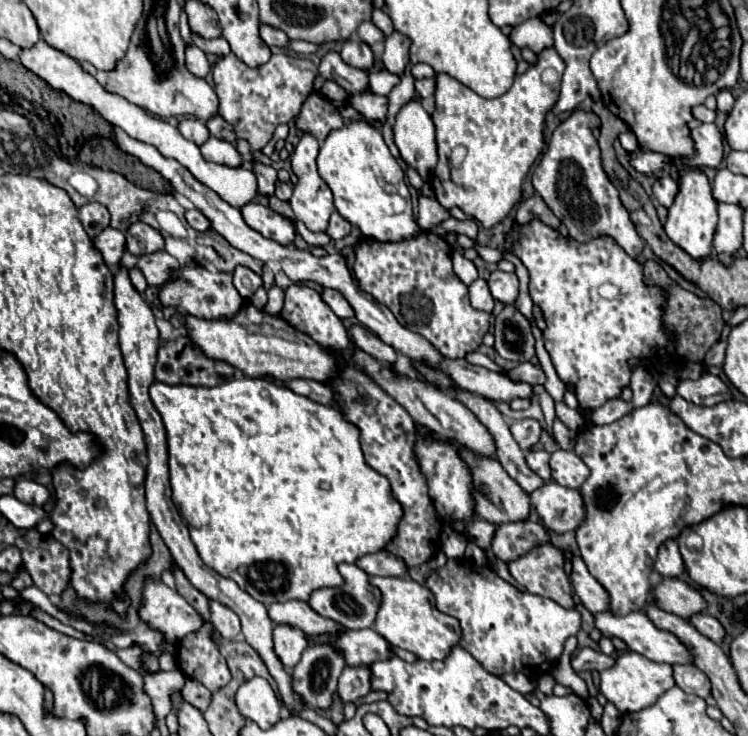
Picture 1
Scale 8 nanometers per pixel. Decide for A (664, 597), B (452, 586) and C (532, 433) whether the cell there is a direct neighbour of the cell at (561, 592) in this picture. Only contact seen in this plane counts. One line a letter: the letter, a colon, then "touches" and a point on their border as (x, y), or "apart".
A: apart
B: touches (549, 599)
C: apart

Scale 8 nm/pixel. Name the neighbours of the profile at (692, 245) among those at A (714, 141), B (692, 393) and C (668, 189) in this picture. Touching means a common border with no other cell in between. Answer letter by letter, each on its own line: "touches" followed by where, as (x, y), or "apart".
A: touches (691, 166)
B: apart
C: touches (675, 195)

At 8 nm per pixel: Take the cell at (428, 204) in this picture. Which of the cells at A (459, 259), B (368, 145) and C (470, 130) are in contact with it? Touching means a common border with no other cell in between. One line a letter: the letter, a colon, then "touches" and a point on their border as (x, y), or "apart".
A: apart
B: touches (417, 224)
C: touches (441, 204)

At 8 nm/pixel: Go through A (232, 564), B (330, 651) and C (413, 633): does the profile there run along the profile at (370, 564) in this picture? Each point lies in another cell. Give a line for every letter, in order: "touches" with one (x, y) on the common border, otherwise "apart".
A: touches (369, 553)
B: apart
C: touches (388, 576)

